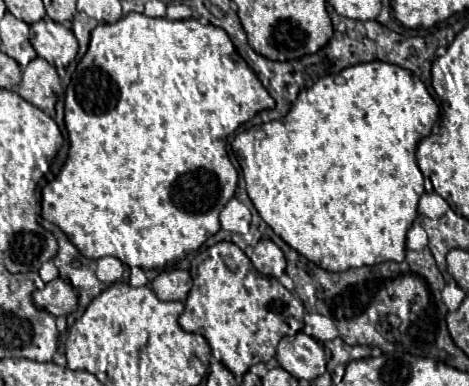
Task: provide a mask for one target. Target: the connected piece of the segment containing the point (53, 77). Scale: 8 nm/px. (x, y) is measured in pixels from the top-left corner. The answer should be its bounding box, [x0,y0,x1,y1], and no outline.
[18,58,63,112]

